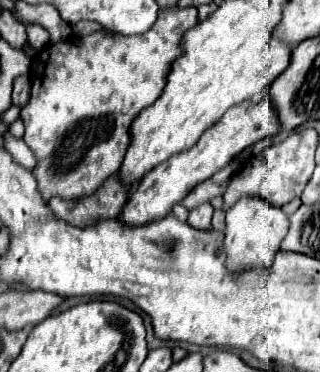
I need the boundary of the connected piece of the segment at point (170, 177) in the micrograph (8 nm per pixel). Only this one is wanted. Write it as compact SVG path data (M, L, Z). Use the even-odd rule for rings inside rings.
M248 100L238 106L232 106L212 128L208 128L200 136L200 140L194 144L194 148L180 152L180 154L168 158L166 162L158 164L156 168L152 168L140 180L136 190L130 194L130 200L126 202L120 218L126 224L140 226L154 218L166 216L170 212L170 208L174 204L178 204L196 184L208 180L214 172L218 172L228 162L232 162L234 156L238 156L244 148L248 148L250 144L254 144L266 136L274 136L278 132L280 132L280 122L278 122L276 110L270 104L270 100L258 100L258 102Z

